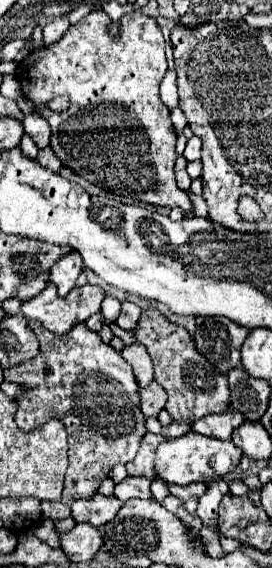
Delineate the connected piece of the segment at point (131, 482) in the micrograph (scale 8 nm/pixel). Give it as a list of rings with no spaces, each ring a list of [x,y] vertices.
[[[127,477],[125,481],[117,483],[117,487],[115,487],[115,497],[119,497],[121,501],[127,501],[127,499],[131,499],[131,497],[151,499],[149,485],[151,485],[151,479],[147,479],[147,477]]]

